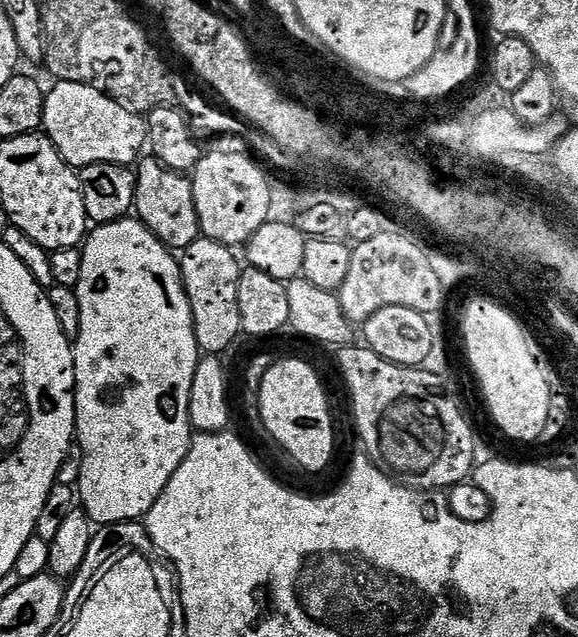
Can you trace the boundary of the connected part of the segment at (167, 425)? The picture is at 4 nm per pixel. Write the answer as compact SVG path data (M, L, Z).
M122 219L119 221L112 221L106 225L97 225L86 236L83 242L83 275L79 279L76 287L77 298L79 299L79 315L81 316L81 326L79 327L79 335L72 342L73 358L75 359L75 383L77 390L75 391L75 411L77 412L77 435L75 438L76 444L79 446L79 453L85 456L85 462L81 465L81 485L79 484L79 505L80 508L85 509L86 515L90 517L94 526L105 527L119 526L128 522L140 522L151 511L151 507L159 499L159 495L163 495L163 491L167 487L167 483L171 483L171 479L175 475L175 471L179 471L179 467L183 463L183 459L189 453L189 444L193 441L195 430L191 423L191 415L189 408L191 407L191 389L193 387L193 380L197 371L197 364L201 362L202 352L197 345L197 328L193 326L193 312L191 311L191 303L189 302L189 293L185 290L185 279L181 271L180 260L175 256L174 250L169 246L163 244L149 228L147 228L140 219Z

